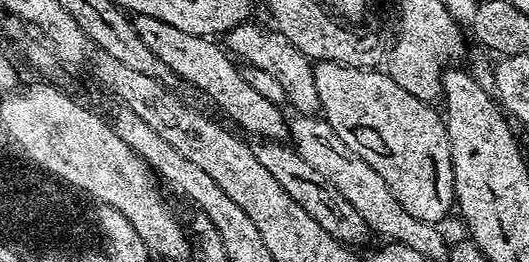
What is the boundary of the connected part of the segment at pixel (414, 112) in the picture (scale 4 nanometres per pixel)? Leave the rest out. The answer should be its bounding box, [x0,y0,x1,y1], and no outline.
[314,61,456,223]

